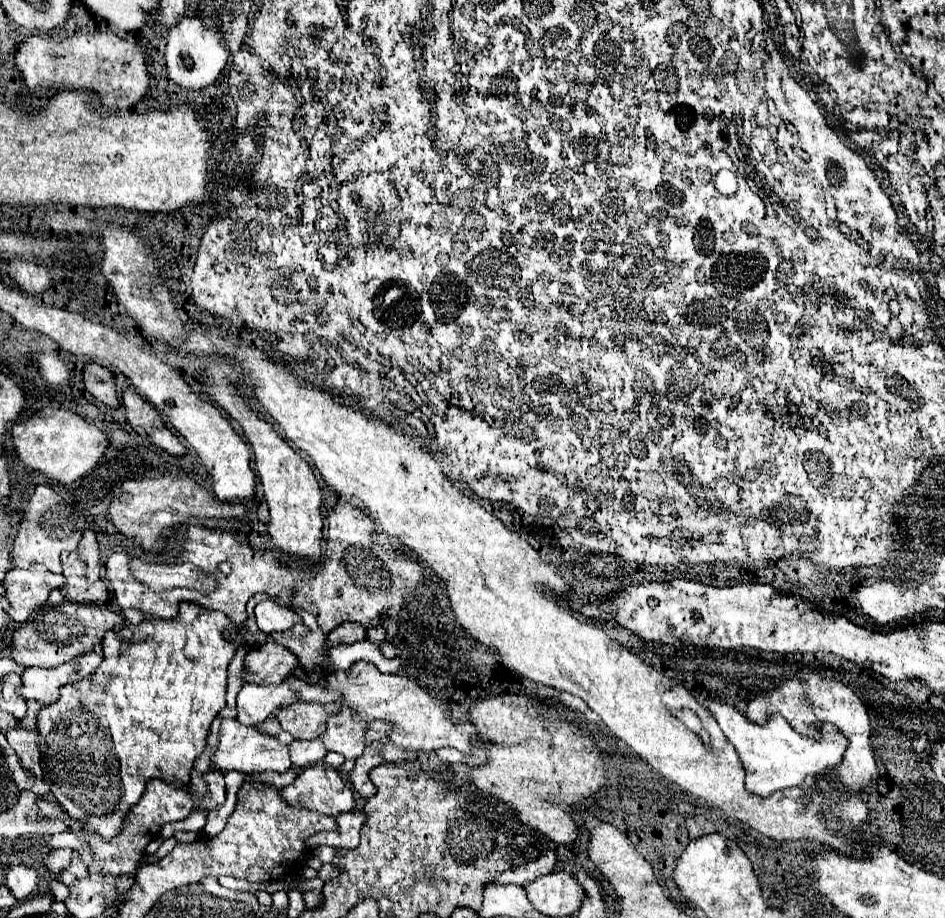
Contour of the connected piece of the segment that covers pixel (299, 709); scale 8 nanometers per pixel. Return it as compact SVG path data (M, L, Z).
M295 702L277 710L277 720L295 740L313 740L325 732L327 710L317 702Z

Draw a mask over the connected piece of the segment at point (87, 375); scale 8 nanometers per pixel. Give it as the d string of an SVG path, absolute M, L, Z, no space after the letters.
M89 363L83 370L83 382L85 388L105 406L109 408L119 408L119 398L117 398L117 384L115 384L115 374L107 370L105 366L96 363Z

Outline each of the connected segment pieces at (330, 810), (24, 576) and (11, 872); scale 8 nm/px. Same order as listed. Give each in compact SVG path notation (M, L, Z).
M321 764L303 768L297 778L279 792L279 796L291 806L315 810L327 816L351 812L355 806L349 784L343 782L335 768Z
M39 566L27 570L13 568L7 572L3 586L9 602L9 616L13 622L21 624L47 602L49 592L55 590L55 574Z
M19 864L19 866L9 866L5 870L5 886L9 888L9 892L17 900L29 898L31 892L33 892L33 888L37 886L37 882L39 882L37 872L31 866Z

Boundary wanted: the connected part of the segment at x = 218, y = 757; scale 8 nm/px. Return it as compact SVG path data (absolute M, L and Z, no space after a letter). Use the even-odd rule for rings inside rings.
M223 720L221 728L219 728L219 744L217 750L213 752L211 758L213 766L219 768L221 772L241 772L241 774L257 774L257 772L287 772L291 768L291 760L289 760L289 752L287 746L277 742L277 738L261 734L257 728L253 726L243 726L237 720Z

